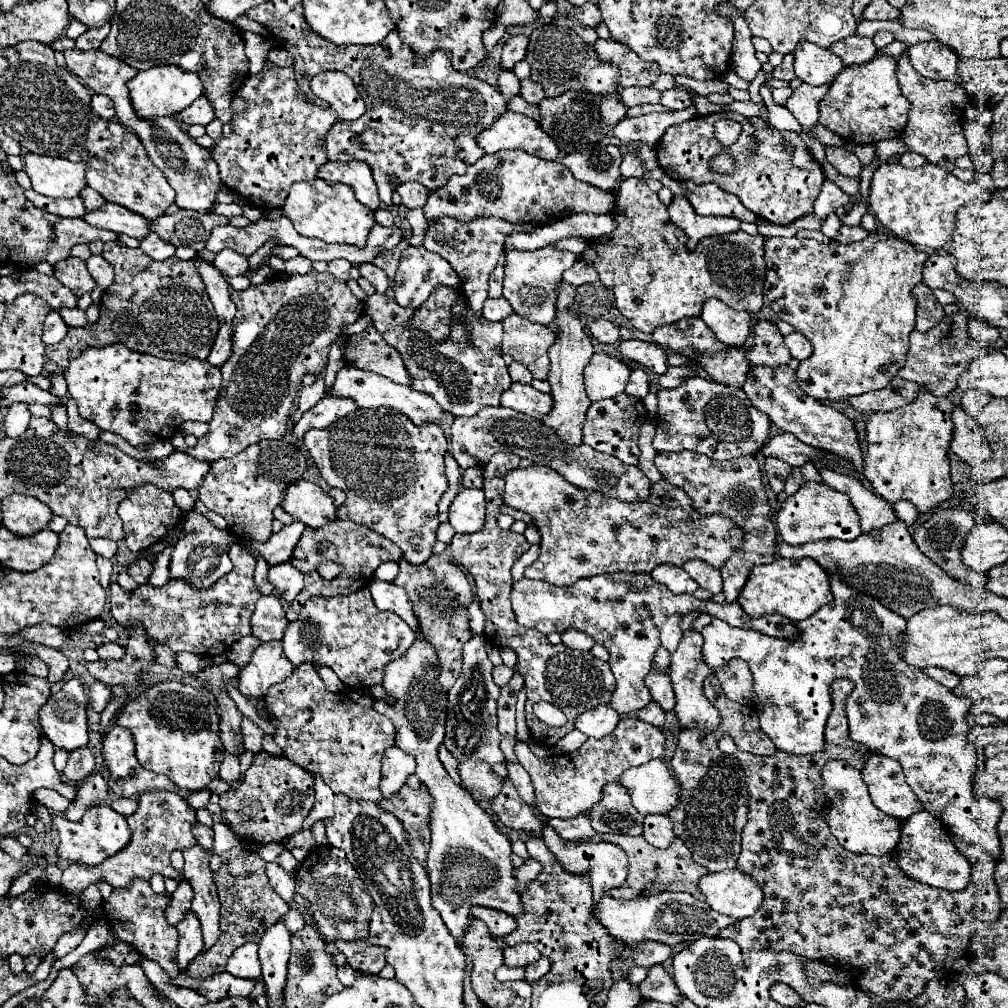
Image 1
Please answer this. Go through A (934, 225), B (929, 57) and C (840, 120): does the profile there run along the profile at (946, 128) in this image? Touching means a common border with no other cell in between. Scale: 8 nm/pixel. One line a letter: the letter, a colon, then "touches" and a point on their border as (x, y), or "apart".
A: touches (938, 165)
B: touches (924, 75)
C: touches (904, 97)

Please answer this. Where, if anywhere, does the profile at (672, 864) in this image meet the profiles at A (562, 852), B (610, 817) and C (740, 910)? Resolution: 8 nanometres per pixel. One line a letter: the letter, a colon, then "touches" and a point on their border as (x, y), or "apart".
A: touches (624, 853)
B: touches (620, 833)
C: touches (699, 889)

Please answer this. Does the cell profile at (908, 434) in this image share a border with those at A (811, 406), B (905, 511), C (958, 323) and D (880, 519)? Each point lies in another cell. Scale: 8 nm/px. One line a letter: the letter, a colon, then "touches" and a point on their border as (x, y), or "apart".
A: touches (863, 466)
B: touches (909, 502)
C: touches (935, 395)
D: touches (876, 493)

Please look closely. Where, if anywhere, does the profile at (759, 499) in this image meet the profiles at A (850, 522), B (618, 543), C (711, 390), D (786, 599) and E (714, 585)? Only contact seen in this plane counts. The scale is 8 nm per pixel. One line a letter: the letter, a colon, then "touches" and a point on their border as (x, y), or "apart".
A: touches (775, 528)
B: touches (710, 514)
C: touches (704, 454)
D: touches (748, 575)
E: touches (721, 579)

